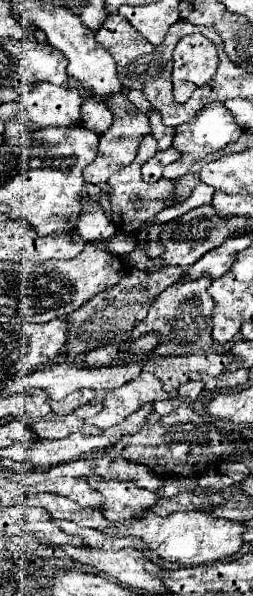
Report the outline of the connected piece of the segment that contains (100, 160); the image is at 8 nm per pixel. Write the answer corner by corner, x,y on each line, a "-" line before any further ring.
115,95
111,99
111,111
113,111
113,125
101,133
101,141
99,141
99,153
97,153
97,159
91,163
91,167
87,167
83,171
83,179
87,183
93,183
97,187
101,187
103,191
109,191
107,187
107,179
117,173
121,167
125,167
127,163
131,163
135,159
135,153
137,153
137,147
139,147
139,141
143,135
147,135
151,129
149,129
149,119
143,115
143,113
135,113
135,115
129,115
127,113
127,107
131,103
127,101
125,95

